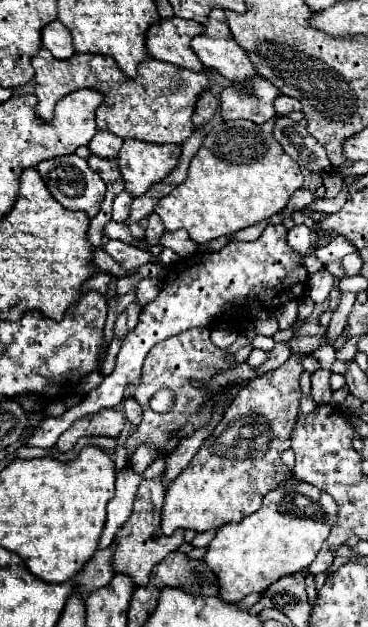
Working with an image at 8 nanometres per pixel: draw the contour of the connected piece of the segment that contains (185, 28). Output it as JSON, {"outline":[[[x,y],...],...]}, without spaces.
{"outline":[[[159,20],[149,28],[145,44],[155,60],[171,62],[191,72],[203,72],[205,66],[191,50],[191,38],[203,32],[203,26],[193,20]]]}

